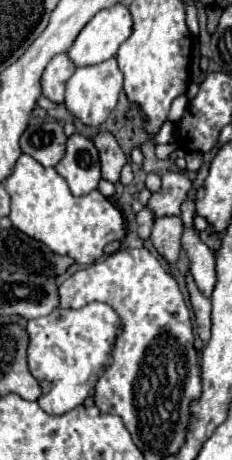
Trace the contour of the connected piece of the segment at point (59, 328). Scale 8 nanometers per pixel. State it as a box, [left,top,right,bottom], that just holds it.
[28,303,121,415]

